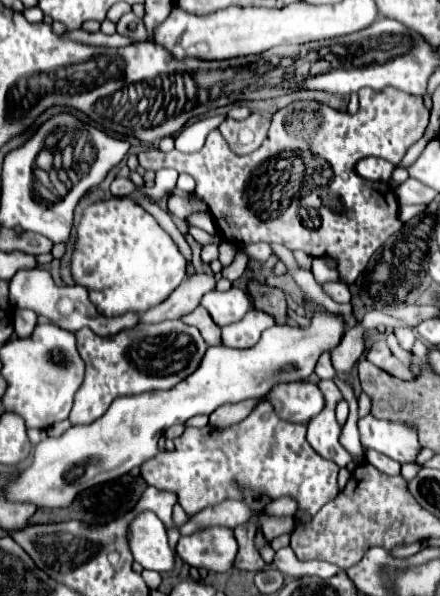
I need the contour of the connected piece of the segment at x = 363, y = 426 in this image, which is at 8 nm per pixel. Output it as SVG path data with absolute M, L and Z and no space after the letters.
M373 415L359 419L361 443L367 449L377 449L399 463L411 463L421 451L417 427L403 421L385 421Z

